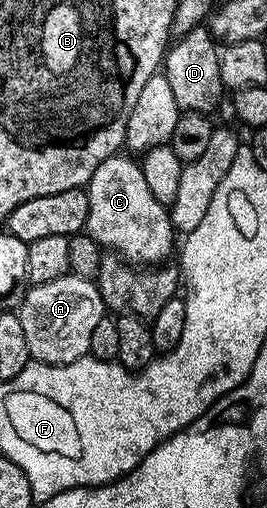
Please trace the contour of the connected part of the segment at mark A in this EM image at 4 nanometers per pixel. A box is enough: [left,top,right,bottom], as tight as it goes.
[18,275,106,365]

